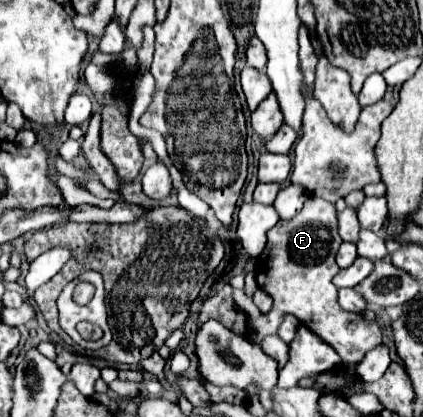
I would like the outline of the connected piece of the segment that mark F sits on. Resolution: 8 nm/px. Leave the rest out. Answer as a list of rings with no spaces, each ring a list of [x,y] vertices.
[[[318,197],[306,199],[302,211],[296,217],[292,217],[288,221],[278,221],[268,231],[268,243],[266,243],[262,255],[258,257],[254,273],[256,273],[256,281],[258,281],[260,289],[264,289],[274,299],[274,307],[270,309],[270,313],[260,315],[256,321],[250,321],[250,325],[248,325],[250,341],[260,345],[268,335],[278,333],[278,327],[282,325],[286,315],[294,315],[312,333],[316,333],[320,339],[324,339],[328,345],[332,345],[338,351],[338,355],[342,357],[344,363],[360,361],[370,349],[374,349],[376,345],[382,343],[382,331],[380,331],[378,323],[366,321],[360,313],[346,313],[338,305],[338,295],[336,295],[338,289],[332,283],[332,279],[340,271],[340,267],[336,265],[336,251],[338,251],[340,243],[342,243],[342,239],[338,235],[336,209],[334,209],[334,205],[330,201],[324,201],[324,199],[318,199]]]

